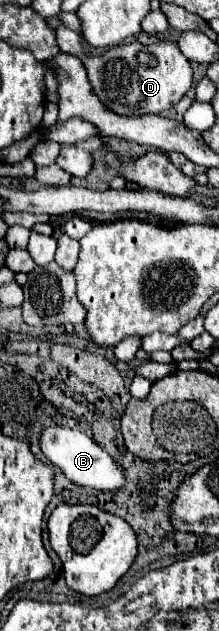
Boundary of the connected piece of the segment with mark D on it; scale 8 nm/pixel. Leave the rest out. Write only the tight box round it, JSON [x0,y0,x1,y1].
[57,25,193,115]

